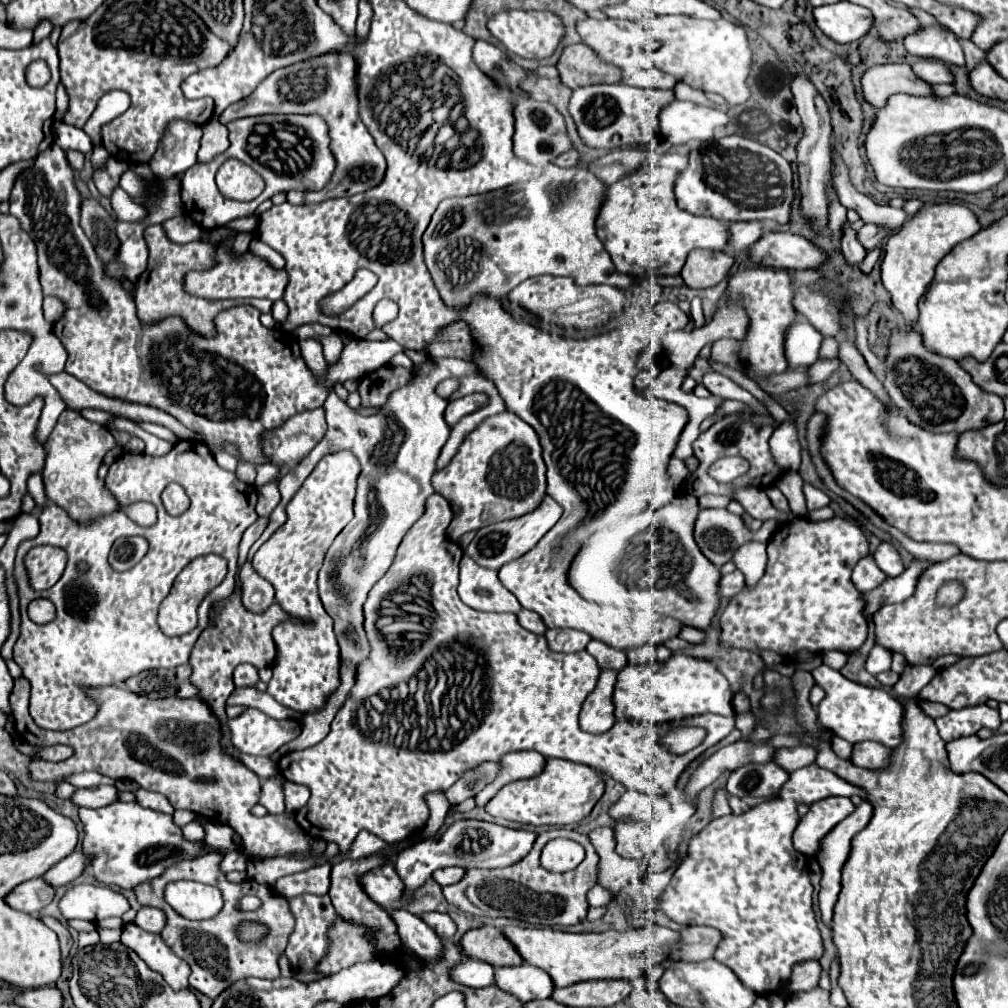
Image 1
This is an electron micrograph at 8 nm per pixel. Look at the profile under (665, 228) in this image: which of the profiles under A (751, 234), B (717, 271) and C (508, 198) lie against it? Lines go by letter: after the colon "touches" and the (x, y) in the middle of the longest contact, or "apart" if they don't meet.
A: touches (728, 238)
B: touches (699, 248)
C: touches (603, 244)

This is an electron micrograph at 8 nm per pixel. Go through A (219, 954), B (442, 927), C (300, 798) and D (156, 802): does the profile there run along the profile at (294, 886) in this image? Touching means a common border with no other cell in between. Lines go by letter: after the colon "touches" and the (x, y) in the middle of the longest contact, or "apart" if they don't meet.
A: touches (279, 894)
B: apart
C: apart
D: apart

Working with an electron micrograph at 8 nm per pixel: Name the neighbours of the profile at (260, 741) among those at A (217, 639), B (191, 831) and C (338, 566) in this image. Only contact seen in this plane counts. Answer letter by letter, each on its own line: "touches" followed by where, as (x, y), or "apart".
A: touches (237, 748)
B: apart
C: touches (293, 738)

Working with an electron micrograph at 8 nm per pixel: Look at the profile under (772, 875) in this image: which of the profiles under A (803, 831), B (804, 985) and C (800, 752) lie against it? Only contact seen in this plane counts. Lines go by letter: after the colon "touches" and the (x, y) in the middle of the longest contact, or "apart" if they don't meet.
A: touches (829, 797)
B: touches (793, 968)
C: touches (801, 767)

